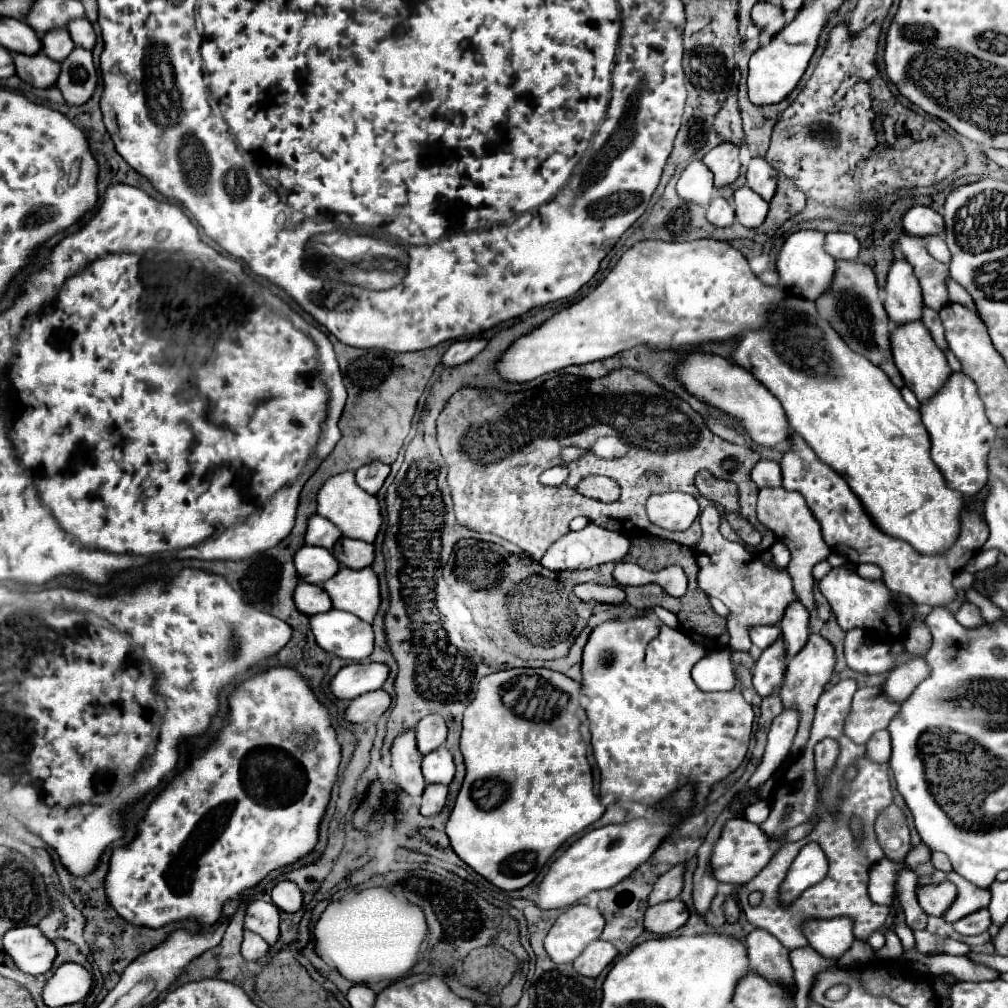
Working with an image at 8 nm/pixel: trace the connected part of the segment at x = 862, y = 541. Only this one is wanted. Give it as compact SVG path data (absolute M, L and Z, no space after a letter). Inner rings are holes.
M791 433L787 441L787 449L781 459L781 471L783 471L783 487L789 491L799 491L813 515L819 519L823 527L823 539L831 549L839 549L835 553L847 555L847 559L855 565L859 563L873 563L879 565L885 573L883 583L891 591L899 591L909 595L917 603L925 603L931 607L949 603L955 597L955 589L951 585L955 573L981 551L989 537L987 523L975 513L965 509L961 515L961 535L957 543L945 553L945 555L921 555L917 553L909 543L889 537L881 533L875 523L865 513L863 505L859 503L857 495L849 489L847 481L837 475L831 467L821 463L813 449L797 435Z

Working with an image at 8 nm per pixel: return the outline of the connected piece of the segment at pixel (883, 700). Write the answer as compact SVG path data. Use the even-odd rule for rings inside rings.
M861 687L853 697L851 713L845 721L845 735L855 743L867 743L867 739L881 729L887 729L901 703L889 701L881 687Z

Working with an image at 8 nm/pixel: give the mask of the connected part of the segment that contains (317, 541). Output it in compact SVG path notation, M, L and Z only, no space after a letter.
M321 515L309 517L307 533L305 533L307 545L319 545L319 547L325 547L331 551L339 537L341 537L341 531L329 519L323 519Z

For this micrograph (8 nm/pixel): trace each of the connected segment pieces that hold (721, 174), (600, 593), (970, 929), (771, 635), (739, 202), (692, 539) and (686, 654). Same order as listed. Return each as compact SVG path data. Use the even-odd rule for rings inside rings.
M721 143L703 157L703 163L713 171L715 187L729 185L739 177L739 147L733 143Z
M583 583L574 587L573 592L583 601L595 599L595 601L601 601L601 603L621 603L623 589L617 587L617 585L607 587L607 585Z
M981 909L977 913L971 913L963 919L959 919L957 923L953 923L955 931L959 931L961 935L979 935L987 931L987 925L991 925L991 915L987 909Z
M777 625L753 627L753 629L751 629L751 641L753 641L753 645L757 645L759 649L767 649L771 643L777 641L779 635L781 635L781 629L779 629Z
M739 187L733 193L733 203L735 203L735 215L737 221L749 229L759 227L769 211L769 205L765 199L761 199L761 195L757 195L755 191L751 191L749 187Z
M695 521L693 525L691 525L691 529L687 529L687 531L683 531L683 533L669 533L667 531L667 535L665 535L667 539L671 539L671 541L677 541L677 543L683 543L683 545L695 545L697 541L699 541L699 537L701 537L701 525L699 525L699 521Z
M645 615L645 617L637 617L637 619L629 619L629 621L621 621L621 619L613 619L613 621L605 621L601 625L597 625L585 647L583 647L583 655L581 655L581 675L583 675L583 693L589 697L589 705L585 707L587 719L589 719L589 729L591 729L591 745L593 745L593 755L595 761L599 765L601 771L601 787L599 793L607 795L613 793L617 797L625 797L631 803L643 803L647 807L655 807L661 801L665 801L669 797L669 793L675 793L677 789L681 789L683 785L693 785L695 787L695 805L687 815L697 815L697 811L705 809L707 803L707 795L711 791L711 787L719 781L723 781L727 775L731 775L741 761L747 755L747 747L749 747L749 739L752 736L754 712L749 703L745 703L743 695L741 695L741 687L727 691L727 693L705 693L701 691L695 681L691 679L691 667L705 655L705 647L693 643L687 635L683 635L677 629L667 627L665 623L661 623L657 617Z

